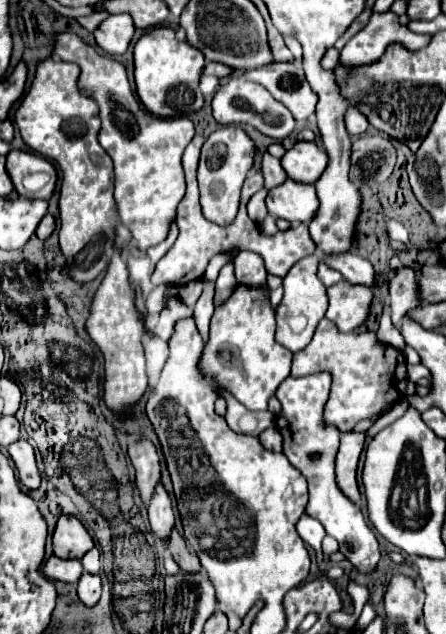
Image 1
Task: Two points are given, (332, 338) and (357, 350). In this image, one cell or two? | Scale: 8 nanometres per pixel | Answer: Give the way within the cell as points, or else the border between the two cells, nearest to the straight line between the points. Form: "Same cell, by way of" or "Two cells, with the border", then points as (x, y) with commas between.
Same cell, by way of (345, 347)

